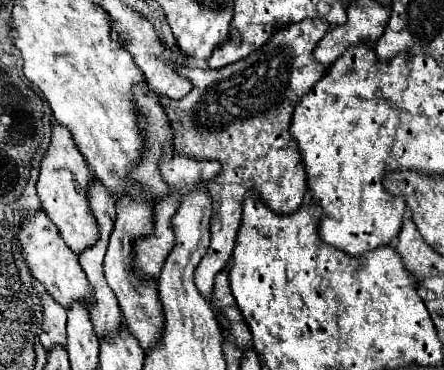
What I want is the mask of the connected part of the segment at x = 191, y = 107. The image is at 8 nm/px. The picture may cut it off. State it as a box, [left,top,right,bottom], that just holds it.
[161,19,329,303]

